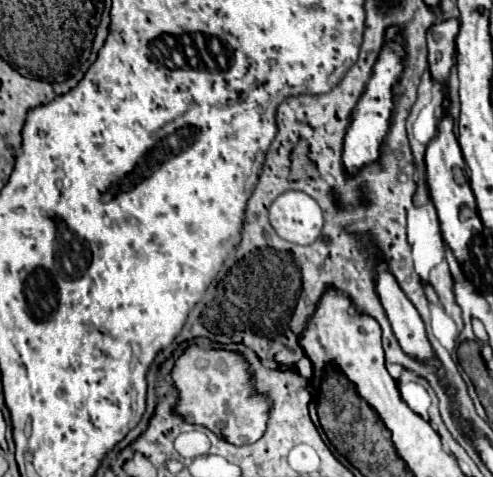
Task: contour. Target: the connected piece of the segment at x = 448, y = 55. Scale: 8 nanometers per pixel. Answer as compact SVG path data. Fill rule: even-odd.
M448 18L442 22L436 22L430 26L428 36L428 62L430 72L434 78L442 80L446 84L450 66L452 66L452 54L456 48L456 34L458 34L458 20Z

